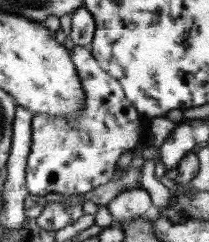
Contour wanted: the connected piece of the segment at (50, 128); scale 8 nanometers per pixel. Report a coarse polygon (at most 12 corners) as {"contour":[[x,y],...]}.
{"contour":[[91,46],[70,52],[86,91],[77,116],[34,115],[30,196],[114,180],[154,141]]}

